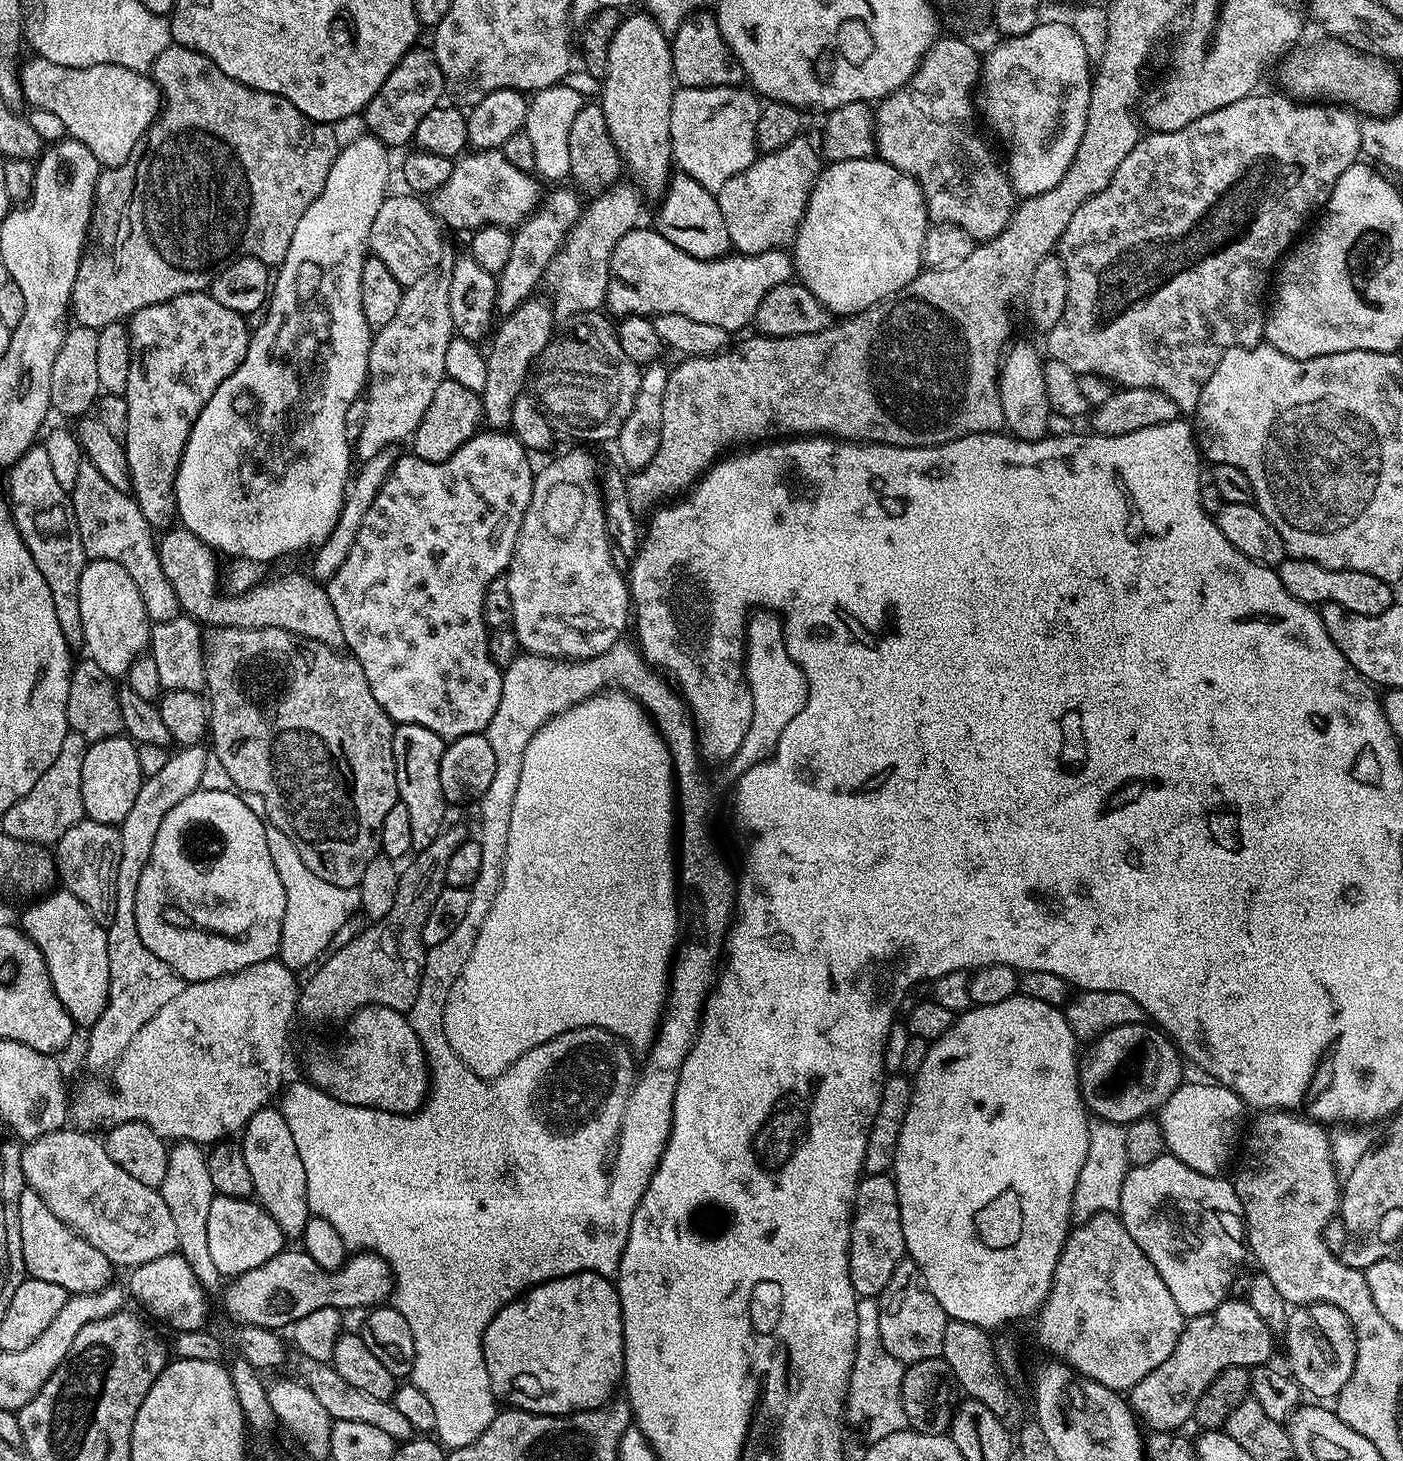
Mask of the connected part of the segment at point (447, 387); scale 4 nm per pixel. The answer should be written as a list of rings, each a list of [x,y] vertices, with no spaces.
[[[446,378],[438,386],[438,390],[434,390],[434,398],[430,406],[426,406],[422,422],[410,437],[411,455],[435,464],[448,460],[470,437],[481,431],[483,420],[484,403],[480,400],[480,393],[466,390],[466,386]]]

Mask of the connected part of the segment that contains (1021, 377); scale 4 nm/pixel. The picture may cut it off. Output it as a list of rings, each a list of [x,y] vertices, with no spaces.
[[[1016,344],[1005,351],[1000,361],[1000,401],[1004,415],[1004,428],[1017,440],[1042,440],[1049,435],[1048,423],[1053,410],[1046,394],[1046,378],[1044,377],[1045,357],[1032,344]]]

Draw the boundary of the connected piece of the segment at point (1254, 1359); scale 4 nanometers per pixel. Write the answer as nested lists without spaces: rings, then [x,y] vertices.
[[[1247,1299],[1223,1300],[1214,1310],[1191,1317],[1185,1323],[1182,1334],[1178,1338],[1178,1346],[1174,1346],[1170,1358],[1166,1358],[1166,1362],[1162,1362],[1162,1366],[1158,1366],[1158,1370],[1150,1370],[1150,1374],[1146,1374],[1146,1378],[1142,1378],[1142,1382],[1138,1382],[1128,1389],[1126,1399],[1133,1413],[1142,1420],[1144,1418],[1145,1425],[1148,1423],[1156,1432],[1175,1433],[1177,1430],[1183,1429],[1180,1427],[1184,1423],[1189,1423],[1192,1420],[1192,1411],[1194,1406],[1198,1406],[1198,1398],[1202,1398],[1202,1394],[1206,1394],[1210,1382],[1214,1382],[1214,1378],[1218,1378],[1218,1374],[1222,1374],[1222,1370],[1227,1368],[1251,1370],[1269,1363],[1273,1359],[1271,1357],[1272,1340],[1274,1340],[1274,1334],[1269,1330],[1268,1323],[1258,1316],[1254,1306],[1250,1306]]]

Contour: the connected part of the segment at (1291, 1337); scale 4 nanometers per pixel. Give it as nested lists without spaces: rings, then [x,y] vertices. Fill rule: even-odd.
[[[1302,1304],[1293,1307],[1288,1313],[1288,1325],[1284,1327],[1282,1339],[1284,1352],[1288,1355],[1287,1371],[1307,1395],[1308,1392],[1312,1395],[1309,1397],[1328,1402],[1340,1395],[1354,1370],[1356,1339],[1346,1314],[1342,1314],[1338,1306]]]

